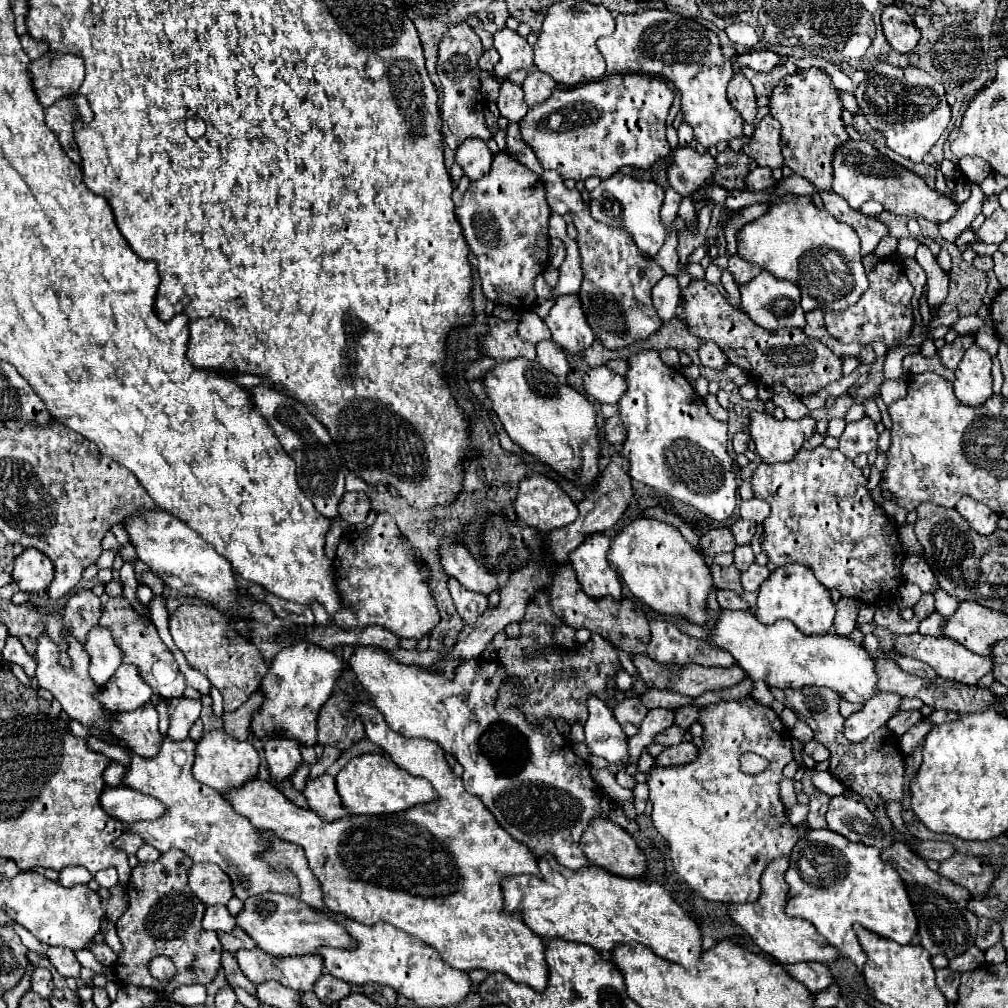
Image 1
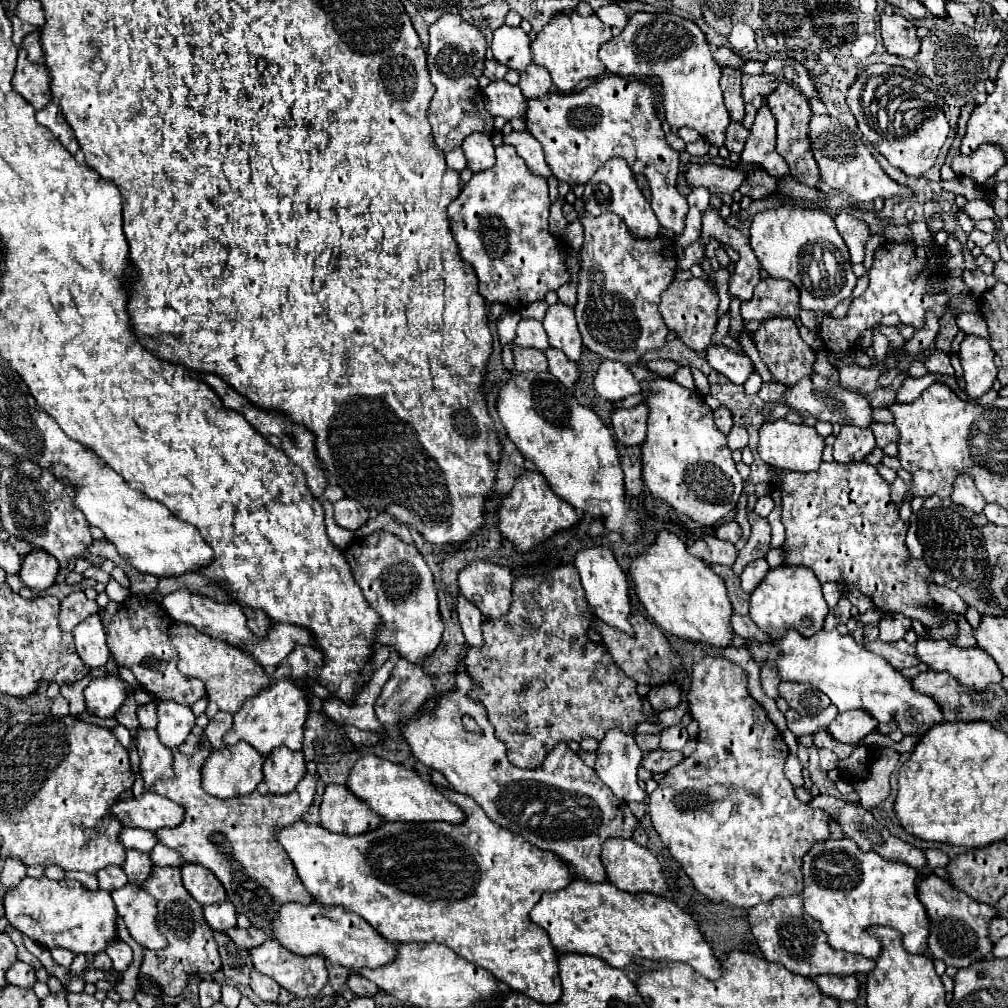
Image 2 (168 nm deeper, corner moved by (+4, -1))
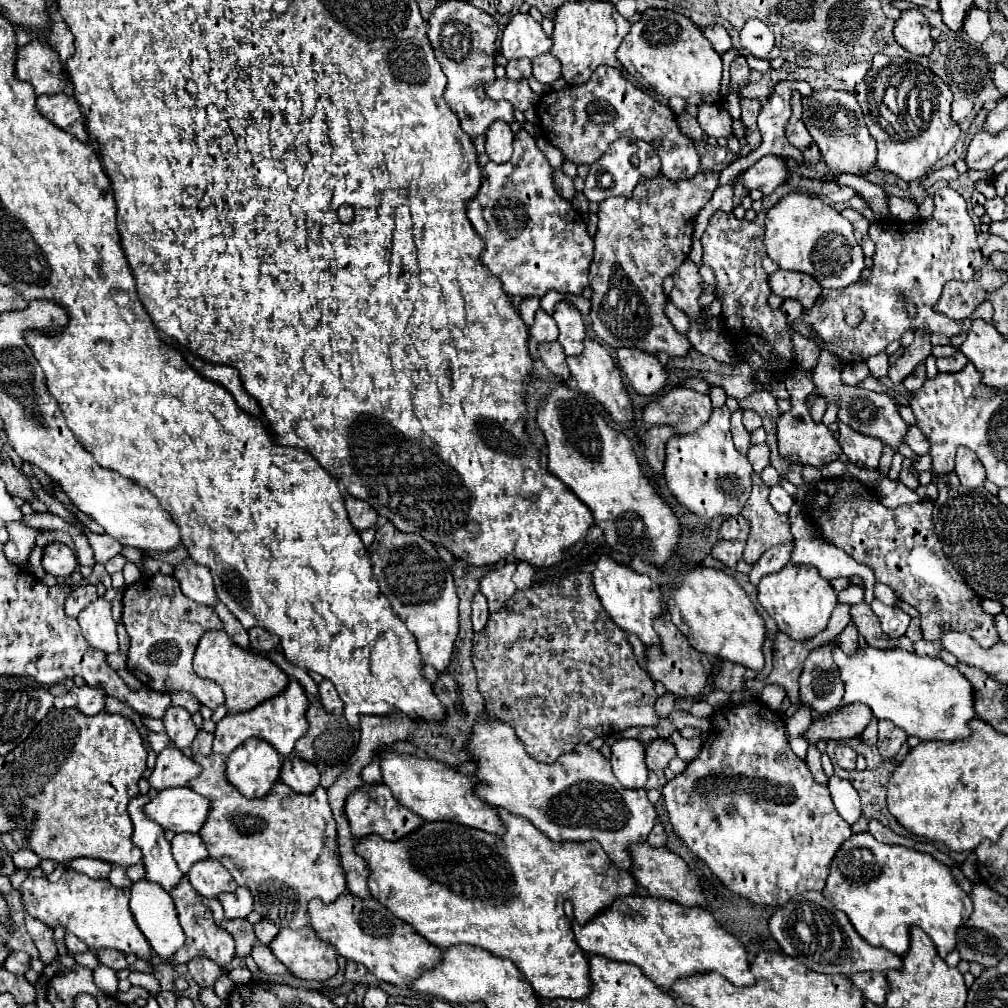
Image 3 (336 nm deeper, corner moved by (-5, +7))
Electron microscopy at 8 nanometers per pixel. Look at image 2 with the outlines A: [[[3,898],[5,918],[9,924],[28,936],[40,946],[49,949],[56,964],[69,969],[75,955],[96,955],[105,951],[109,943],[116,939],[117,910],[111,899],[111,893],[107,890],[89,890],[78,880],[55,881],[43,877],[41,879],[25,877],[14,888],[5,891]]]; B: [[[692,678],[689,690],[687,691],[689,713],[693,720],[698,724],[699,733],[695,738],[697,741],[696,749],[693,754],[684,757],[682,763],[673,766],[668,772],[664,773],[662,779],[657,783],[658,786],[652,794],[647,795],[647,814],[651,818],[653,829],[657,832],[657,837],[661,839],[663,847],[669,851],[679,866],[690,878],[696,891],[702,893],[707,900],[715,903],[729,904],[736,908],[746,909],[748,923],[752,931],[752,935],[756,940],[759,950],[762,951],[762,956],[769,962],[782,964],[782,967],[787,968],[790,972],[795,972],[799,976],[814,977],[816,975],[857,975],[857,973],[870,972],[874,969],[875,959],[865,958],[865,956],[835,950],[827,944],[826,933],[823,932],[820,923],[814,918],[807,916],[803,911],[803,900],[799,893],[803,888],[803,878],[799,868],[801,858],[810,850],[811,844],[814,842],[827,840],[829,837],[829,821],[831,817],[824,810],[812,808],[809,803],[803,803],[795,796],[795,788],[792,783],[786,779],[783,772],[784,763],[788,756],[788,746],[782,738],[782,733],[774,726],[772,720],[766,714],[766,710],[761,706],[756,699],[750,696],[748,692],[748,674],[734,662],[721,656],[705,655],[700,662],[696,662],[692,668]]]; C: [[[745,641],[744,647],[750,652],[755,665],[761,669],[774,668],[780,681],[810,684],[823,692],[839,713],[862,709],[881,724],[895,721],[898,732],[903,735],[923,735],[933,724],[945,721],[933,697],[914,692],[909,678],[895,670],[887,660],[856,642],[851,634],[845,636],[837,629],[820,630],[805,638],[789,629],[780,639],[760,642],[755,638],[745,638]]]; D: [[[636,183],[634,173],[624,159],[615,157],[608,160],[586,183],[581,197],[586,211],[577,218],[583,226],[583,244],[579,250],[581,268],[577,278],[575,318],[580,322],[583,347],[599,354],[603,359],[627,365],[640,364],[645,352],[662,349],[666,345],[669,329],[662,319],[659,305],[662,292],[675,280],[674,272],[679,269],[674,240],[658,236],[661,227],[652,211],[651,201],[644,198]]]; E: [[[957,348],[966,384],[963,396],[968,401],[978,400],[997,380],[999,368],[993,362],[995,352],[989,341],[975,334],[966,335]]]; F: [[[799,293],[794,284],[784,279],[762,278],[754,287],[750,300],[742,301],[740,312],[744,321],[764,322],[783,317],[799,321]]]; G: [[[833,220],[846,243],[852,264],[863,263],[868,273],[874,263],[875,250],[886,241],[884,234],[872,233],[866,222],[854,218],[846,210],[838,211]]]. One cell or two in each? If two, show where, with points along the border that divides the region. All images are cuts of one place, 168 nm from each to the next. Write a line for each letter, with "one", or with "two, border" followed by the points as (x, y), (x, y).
A: two, border (49, 949), (57, 946), (66, 947), (74, 955)
B: two, border (798, 894), (776, 895), (768, 901), (757, 903), (746, 909)
C: one
D: two, border (585, 212), (587, 211), (595, 216), (604, 212), (612, 212), (639, 239), (657, 237)
E: one
F: one
G: two, border (872, 233), (863, 247), (864, 255), (862, 262)

